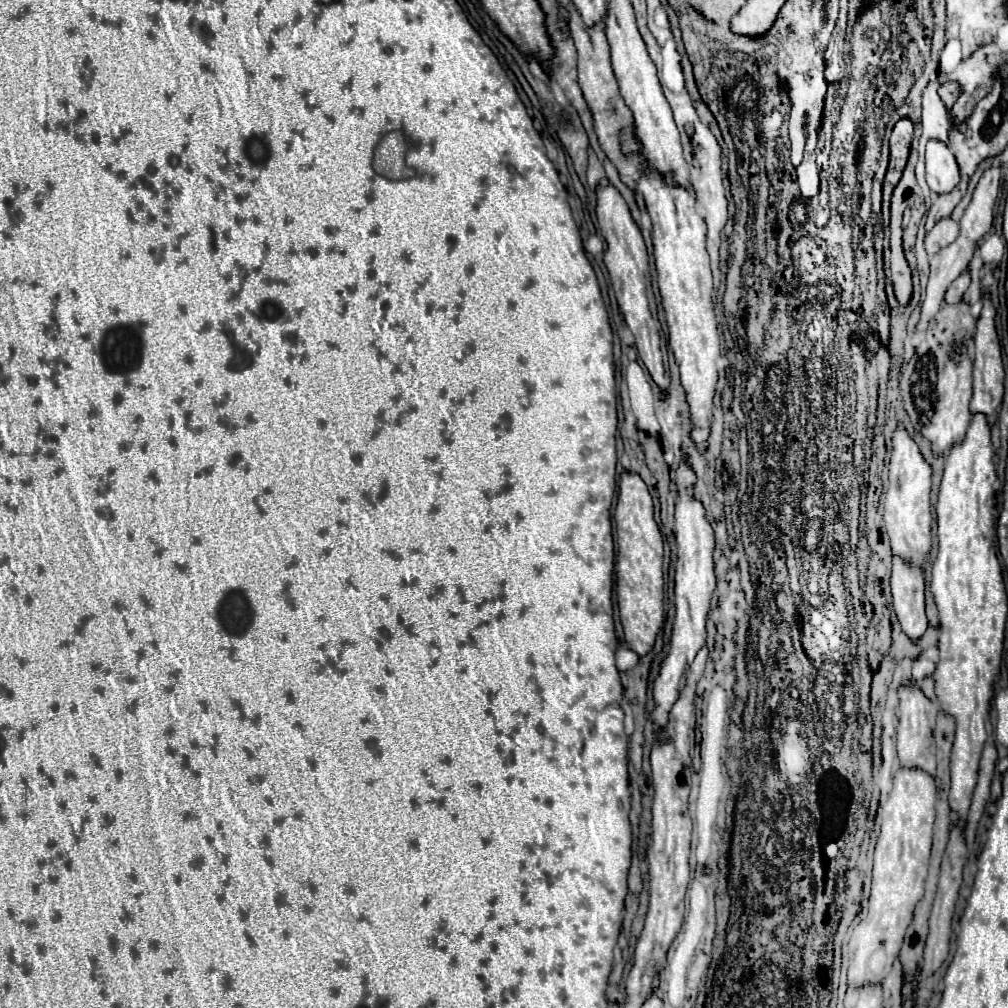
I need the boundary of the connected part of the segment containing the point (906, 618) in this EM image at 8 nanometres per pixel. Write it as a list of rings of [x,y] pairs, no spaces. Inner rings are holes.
[[[901,558],[893,560],[893,576],[891,576],[891,594],[895,614],[903,626],[903,632],[917,642],[929,622],[925,618],[925,600],[923,600],[923,578],[921,570],[903,562]]]

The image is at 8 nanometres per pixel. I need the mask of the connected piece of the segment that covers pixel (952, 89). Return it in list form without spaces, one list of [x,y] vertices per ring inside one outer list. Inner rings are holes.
[[[947,82],[939,88],[939,96],[943,98],[945,106],[951,106],[955,102],[955,98],[959,96],[959,86],[955,82]]]

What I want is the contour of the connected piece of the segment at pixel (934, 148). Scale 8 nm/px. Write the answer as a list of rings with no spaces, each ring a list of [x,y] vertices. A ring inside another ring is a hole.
[[[931,140],[927,144],[925,158],[927,158],[927,184],[931,192],[943,194],[957,188],[961,180],[959,166],[955,162],[953,152],[945,144]]]

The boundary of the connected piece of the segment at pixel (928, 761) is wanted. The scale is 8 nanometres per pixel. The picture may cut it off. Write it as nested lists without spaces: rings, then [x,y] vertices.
[[[907,682],[899,690],[899,726],[897,726],[897,754],[903,768],[919,768],[935,776],[935,740],[933,740],[933,728],[937,720],[939,706],[935,706],[921,690],[913,686],[913,682]]]

